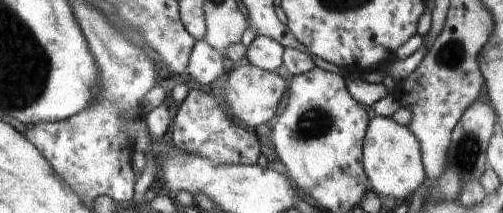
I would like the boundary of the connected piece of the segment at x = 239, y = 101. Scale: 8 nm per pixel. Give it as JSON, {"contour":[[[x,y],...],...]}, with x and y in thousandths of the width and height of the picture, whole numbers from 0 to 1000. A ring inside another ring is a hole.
{"contour":[[[489,296],[455,338],[439,493],[451,512],[471,582],[501,601],[537,568],[545,540],[551,540],[549,521],[553,493],[561,493],[557,465],[567,446],[565,427],[569,427],[569,390],[553,343],[533,338]]]}

